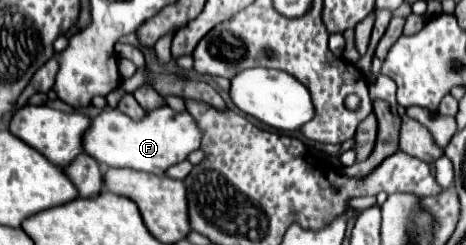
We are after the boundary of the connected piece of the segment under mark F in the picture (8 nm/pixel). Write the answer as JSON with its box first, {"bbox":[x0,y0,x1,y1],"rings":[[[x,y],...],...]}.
{"bbox":[82,106,200,174],"rings":[[[170,106],[146,112],[146,118],[142,118],[140,122],[128,118],[116,108],[104,108],[84,132],[82,148],[100,166],[164,174],[170,166],[186,160],[192,150],[200,148],[200,128],[188,112],[178,114]]]}

